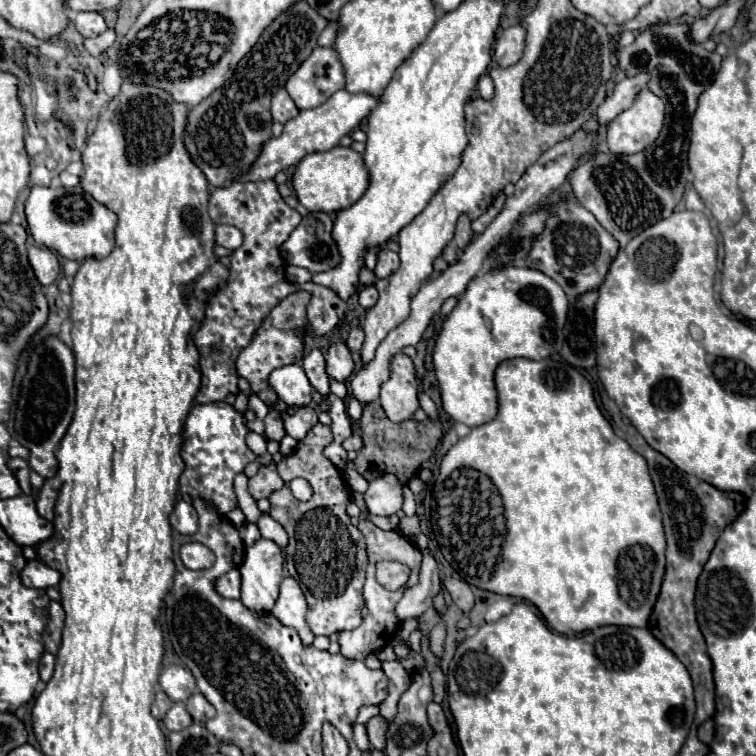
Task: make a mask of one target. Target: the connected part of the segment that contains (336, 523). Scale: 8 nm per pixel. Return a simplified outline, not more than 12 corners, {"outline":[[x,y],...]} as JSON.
{"outline":[[316,424],[276,468],[314,496],[274,492],[288,572],[316,636],[362,622],[366,542]]}

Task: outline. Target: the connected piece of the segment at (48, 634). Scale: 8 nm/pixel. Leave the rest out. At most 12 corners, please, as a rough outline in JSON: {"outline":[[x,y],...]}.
{"outline":[[50,602],[50,622],[44,630],[44,648],[56,654],[62,640],[64,610]]}

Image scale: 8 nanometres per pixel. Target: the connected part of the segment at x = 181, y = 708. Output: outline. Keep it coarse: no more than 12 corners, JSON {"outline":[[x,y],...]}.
{"outline":[[184,702],[168,710],[164,726],[170,732],[188,728],[194,720]]}

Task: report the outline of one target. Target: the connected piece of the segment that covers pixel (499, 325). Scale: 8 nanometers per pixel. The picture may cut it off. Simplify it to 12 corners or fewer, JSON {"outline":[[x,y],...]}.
{"outline":[[508,266],[468,284],[432,353],[444,410],[498,414],[496,366],[564,342],[564,290]]}

